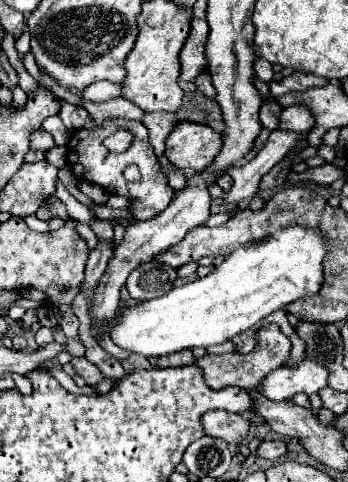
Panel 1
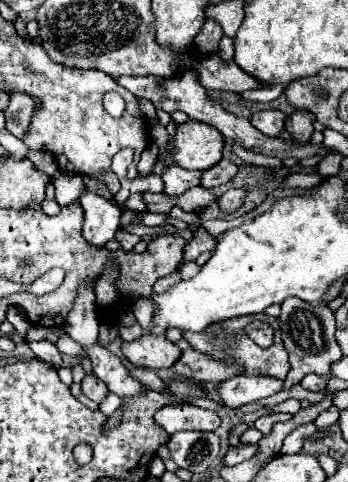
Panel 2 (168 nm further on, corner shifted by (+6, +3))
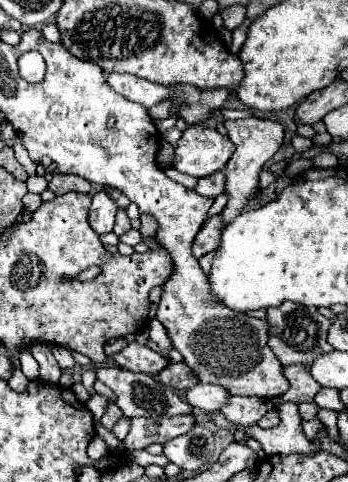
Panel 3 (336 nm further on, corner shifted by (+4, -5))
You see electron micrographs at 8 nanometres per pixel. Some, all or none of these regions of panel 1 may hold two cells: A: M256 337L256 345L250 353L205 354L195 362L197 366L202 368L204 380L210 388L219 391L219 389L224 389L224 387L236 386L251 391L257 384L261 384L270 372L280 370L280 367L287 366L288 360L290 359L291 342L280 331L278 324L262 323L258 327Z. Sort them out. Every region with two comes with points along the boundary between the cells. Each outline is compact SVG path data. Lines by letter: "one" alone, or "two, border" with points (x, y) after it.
A: one

